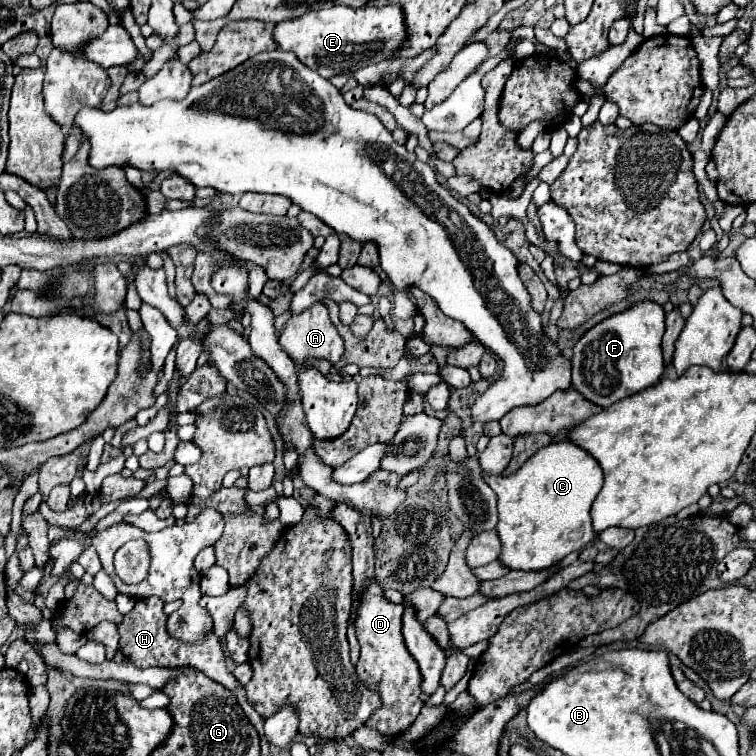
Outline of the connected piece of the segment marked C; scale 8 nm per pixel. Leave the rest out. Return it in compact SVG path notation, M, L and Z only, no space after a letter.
M570 441L550 443L528 465L510 477L482 471L484 481L498 495L498 537L502 551L498 561L512 571L544 571L572 551L582 551L598 539L590 523L590 505L602 489L604 473L594 457L588 457Z

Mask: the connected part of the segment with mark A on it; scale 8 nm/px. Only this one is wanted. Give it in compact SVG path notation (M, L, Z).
M322 303L312 305L312 309L306 309L304 313L300 313L300 317L290 317L288 323L286 323L286 329L280 333L278 341L280 341L280 347L284 349L284 353L300 369L308 367L306 359L326 359L326 361L330 361L334 365L344 353L344 341L338 335L336 327L332 325L328 309Z

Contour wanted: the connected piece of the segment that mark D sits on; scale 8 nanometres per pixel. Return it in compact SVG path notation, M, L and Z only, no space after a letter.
M378 579L366 581L358 597L358 609L354 619L356 639L360 643L360 661L356 665L356 671L362 683L368 689L378 691L382 697L382 707L368 717L366 725L376 727L384 737L390 739L404 735L424 707L424 703L420 701L420 671L414 659L410 659L402 637L402 613L404 605L390 603L384 597L384 589L380 587Z

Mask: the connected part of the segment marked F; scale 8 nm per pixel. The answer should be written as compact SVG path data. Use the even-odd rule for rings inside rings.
M644 301L634 305L632 309L618 313L614 317L604 319L596 327L592 327L576 345L574 345L574 357L572 357L572 387L582 393L588 401L610 407L612 403L634 395L642 389L648 389L656 385L664 373L664 357L662 357L662 335L664 335L664 311L660 305L652 301Z

